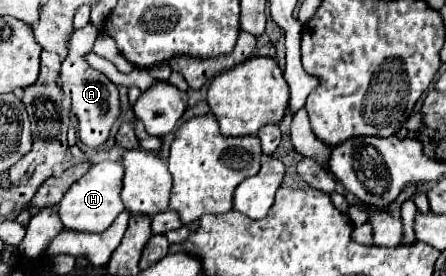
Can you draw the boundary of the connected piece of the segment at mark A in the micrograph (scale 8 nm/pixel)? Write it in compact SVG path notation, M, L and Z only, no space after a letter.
M71 35L69 41L69 55L65 57L59 73L59 87L65 97L71 99L71 113L79 121L79 139L87 147L99 147L105 145L109 139L109 133L113 129L113 121L119 119L121 105L119 105L119 89L113 81L107 79L105 73L93 69L85 57L93 51L97 35Z

